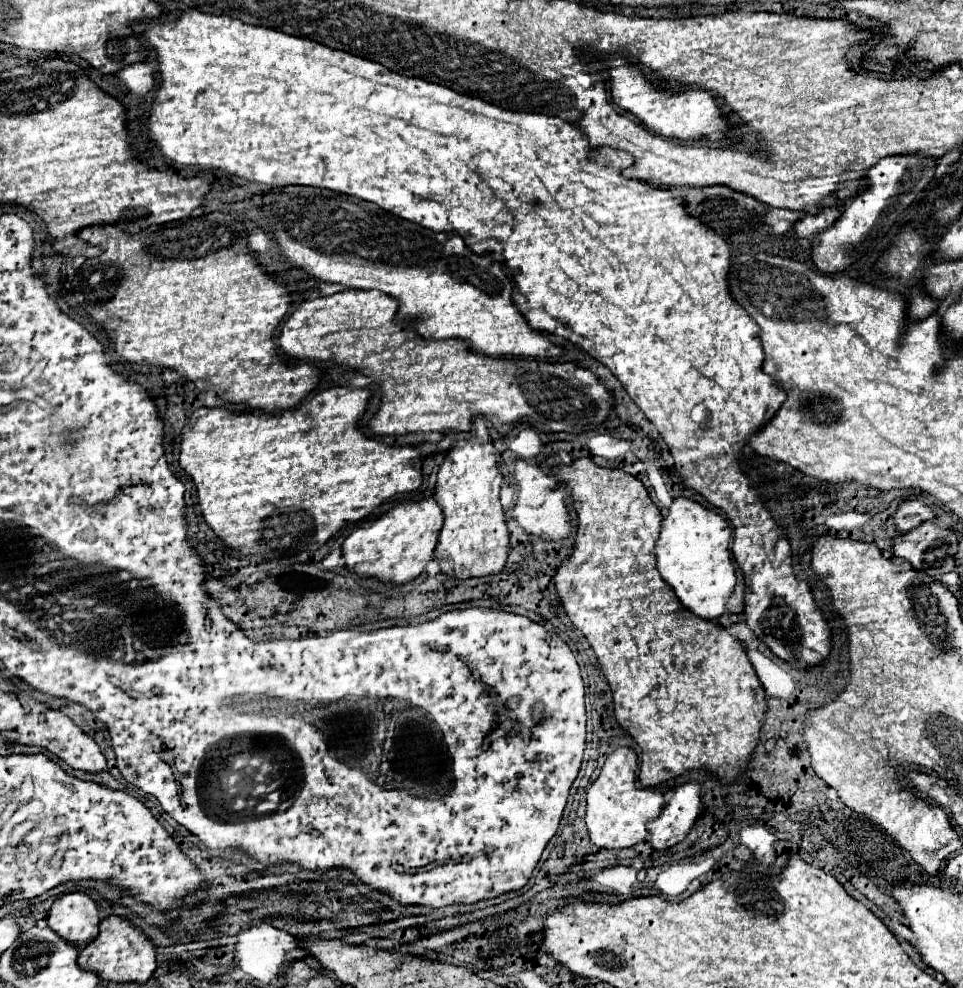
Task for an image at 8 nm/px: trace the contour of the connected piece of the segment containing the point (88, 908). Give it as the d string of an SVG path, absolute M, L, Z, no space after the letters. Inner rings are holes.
M82 891L64 893L54 899L48 913L48 927L78 947L98 935L100 915L96 901Z

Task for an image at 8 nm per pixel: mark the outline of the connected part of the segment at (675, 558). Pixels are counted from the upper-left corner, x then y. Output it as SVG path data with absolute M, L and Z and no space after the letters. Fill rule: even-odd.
M676 497L662 521L660 539L656 545L658 571L674 589L680 603L698 617L720 617L734 591L736 575L732 575L730 561L732 535L732 527L720 514L686 497Z

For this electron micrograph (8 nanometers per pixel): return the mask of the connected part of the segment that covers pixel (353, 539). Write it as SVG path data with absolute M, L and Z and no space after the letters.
M426 497L420 501L400 503L386 515L376 519L370 527L358 527L342 543L342 555L346 567L362 577L378 577L382 581L406 583L418 577L426 563L434 557L434 547L438 533L444 523L444 513L436 497Z

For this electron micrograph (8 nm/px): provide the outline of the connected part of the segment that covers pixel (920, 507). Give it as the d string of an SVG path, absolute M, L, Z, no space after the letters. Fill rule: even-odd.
M902 501L898 505L898 509L894 511L894 525L896 531L906 533L912 527L918 527L924 521L930 521L934 517L932 509L928 505L924 505L922 501Z

